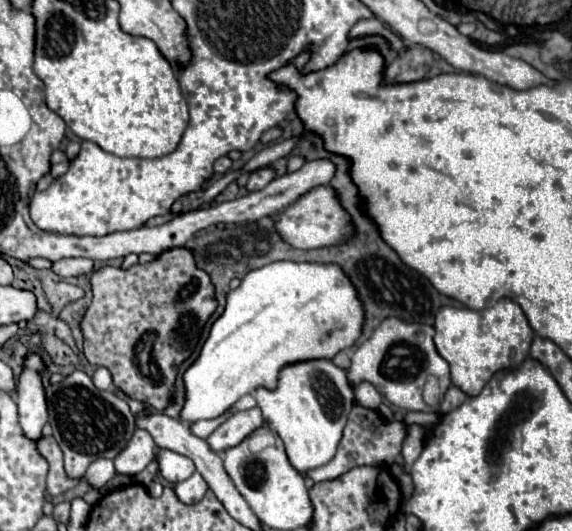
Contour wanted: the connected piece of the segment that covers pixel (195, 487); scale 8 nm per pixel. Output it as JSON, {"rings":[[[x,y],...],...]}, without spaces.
{"rings":[[[196,471],[196,473],[192,473],[188,479],[176,483],[174,491],[176,491],[176,495],[178,495],[178,499],[180,499],[182,503],[188,503],[188,505],[190,505],[190,503],[198,503],[198,501],[204,497],[204,493],[208,491],[208,483],[206,483],[204,477]]]}

